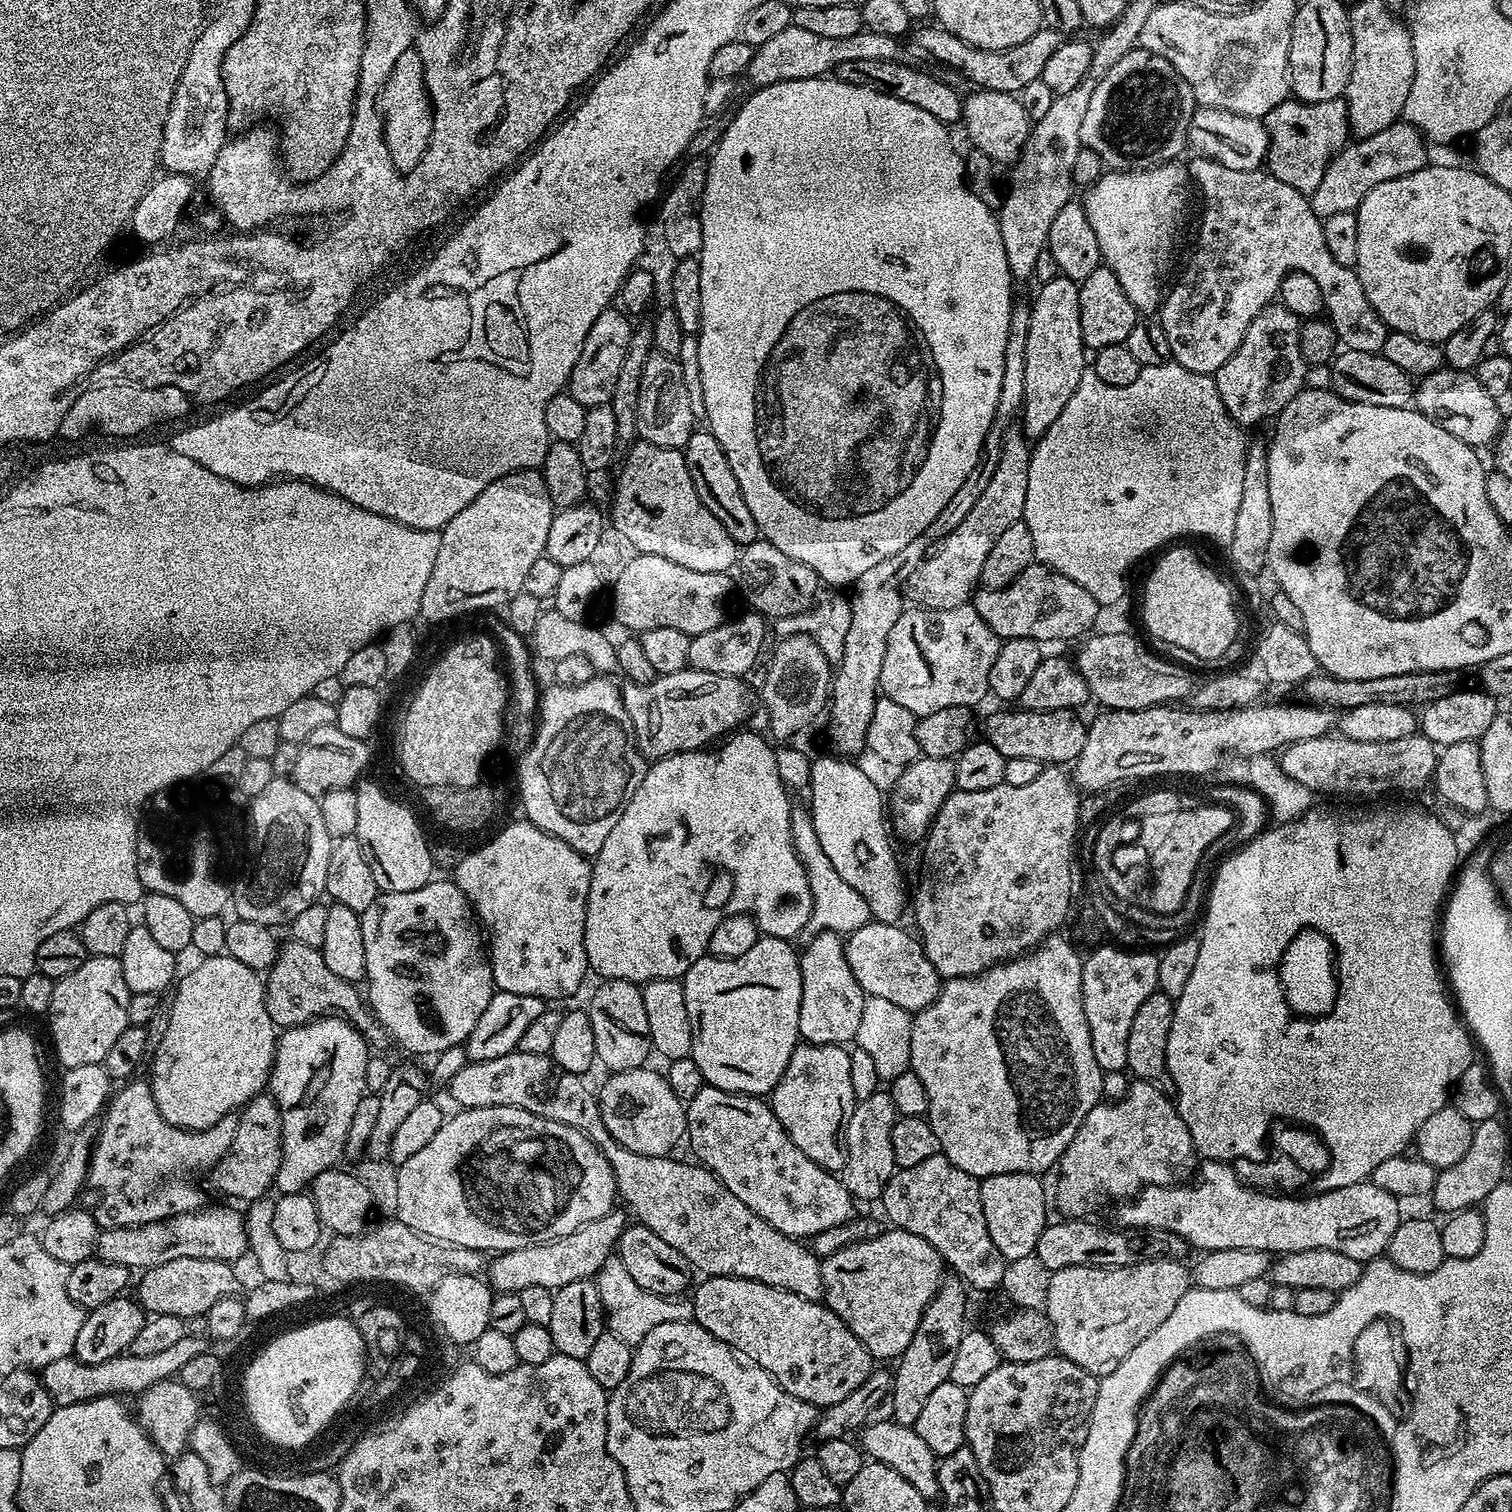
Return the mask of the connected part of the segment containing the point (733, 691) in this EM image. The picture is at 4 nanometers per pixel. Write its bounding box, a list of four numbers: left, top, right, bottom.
[622,667,748,762]

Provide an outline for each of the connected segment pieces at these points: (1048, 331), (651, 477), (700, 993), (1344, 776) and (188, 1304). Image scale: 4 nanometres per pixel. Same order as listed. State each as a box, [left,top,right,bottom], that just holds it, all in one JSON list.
[[1022,275,1086,438],[611,439,738,572],[682,935,802,1098],[1279,734,1438,796],[137,1258,241,1322]]

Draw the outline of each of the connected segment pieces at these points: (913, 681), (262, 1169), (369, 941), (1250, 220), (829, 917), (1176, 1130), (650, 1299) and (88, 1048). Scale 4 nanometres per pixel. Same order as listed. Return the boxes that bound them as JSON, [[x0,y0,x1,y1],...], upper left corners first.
[[879,603,1001,718],[214,1094,282,1202],[360,878,494,1057],[1158,156,1390,374],[792,811,872,934],[1054,1079,1198,1218],[594,1254,692,1345],[46,956,133,1069]]

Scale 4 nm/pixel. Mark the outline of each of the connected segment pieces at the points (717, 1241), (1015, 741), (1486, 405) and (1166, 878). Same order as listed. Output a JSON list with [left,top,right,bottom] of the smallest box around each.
[[446,1051,824,1301],[983,710,1088,766],[1414,366,1502,450],[1148,802,1233,916]]

